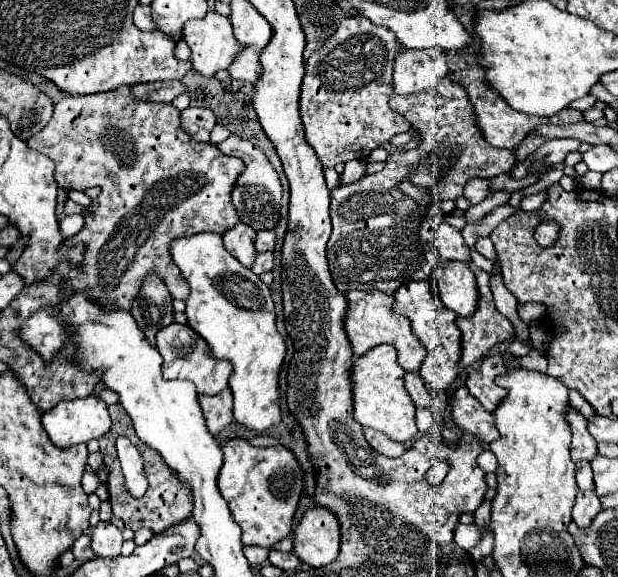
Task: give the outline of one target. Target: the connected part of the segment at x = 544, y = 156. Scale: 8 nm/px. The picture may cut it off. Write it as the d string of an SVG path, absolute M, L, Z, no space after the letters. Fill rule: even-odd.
M552 139L550 143L544 143L538 151L529 155L527 159L522 162L522 165L518 165L512 175L516 179L522 179L527 176L528 169L538 171L542 165L552 165L552 163L562 163L564 157L570 153L570 151L576 151L580 147L580 141L578 139Z

